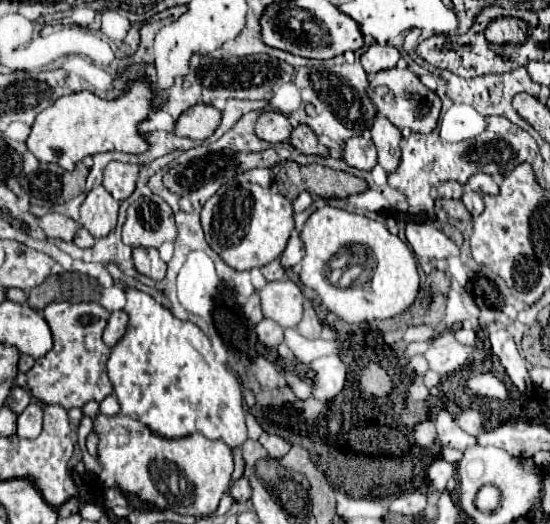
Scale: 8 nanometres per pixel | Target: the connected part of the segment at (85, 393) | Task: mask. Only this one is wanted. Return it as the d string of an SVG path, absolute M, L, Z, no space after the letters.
M52 302L44 310L54 336L54 348L36 360L28 370L28 388L44 404L60 404L62 408L84 408L90 400L102 402L112 394L112 382L106 372L110 348L102 342L104 326L110 312L96 302Z

